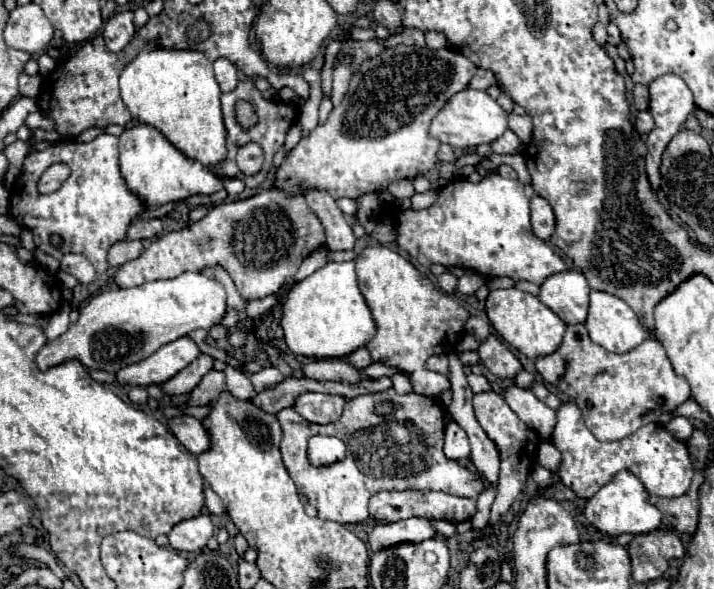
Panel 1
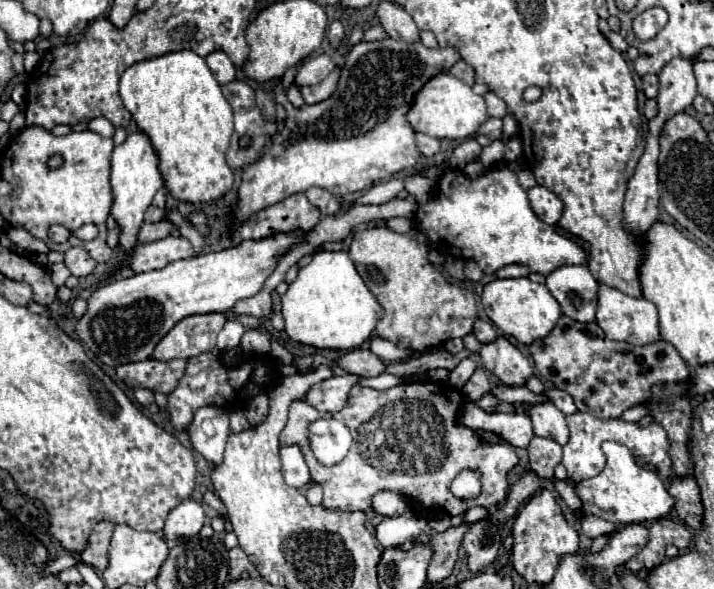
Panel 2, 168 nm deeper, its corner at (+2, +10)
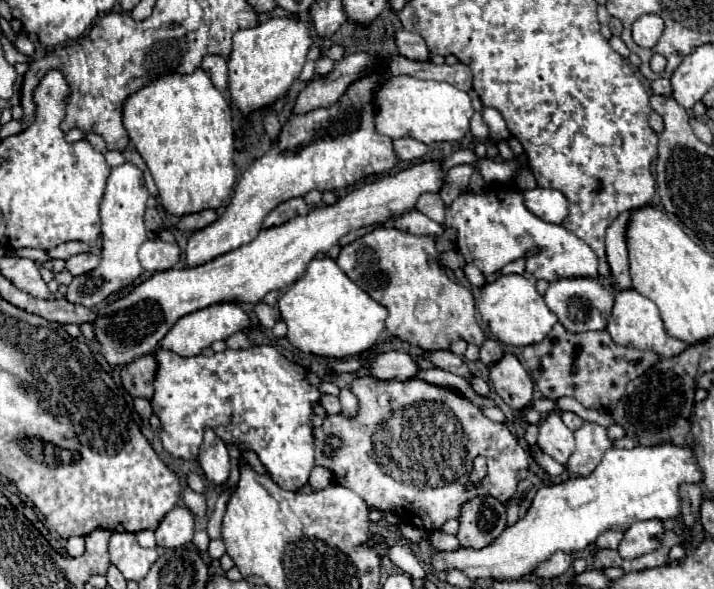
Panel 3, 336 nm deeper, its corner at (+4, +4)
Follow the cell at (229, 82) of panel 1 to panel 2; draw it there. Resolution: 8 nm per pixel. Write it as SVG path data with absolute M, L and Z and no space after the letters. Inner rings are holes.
M212 52L206 56L206 64L212 70L212 74L216 76L216 80L220 84L228 84L236 78L236 66L232 64L232 60L224 54L224 52Z

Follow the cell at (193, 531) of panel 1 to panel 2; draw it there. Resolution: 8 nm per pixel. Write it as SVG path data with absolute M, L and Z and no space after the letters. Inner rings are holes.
M188 498L170 510L166 524L164 524L164 536L168 540L192 538L200 532L204 518L206 518L206 514L204 514L202 504Z

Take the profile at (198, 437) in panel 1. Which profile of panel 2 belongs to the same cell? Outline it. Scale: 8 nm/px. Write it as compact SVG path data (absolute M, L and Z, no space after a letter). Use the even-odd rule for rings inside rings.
M220 406L200 408L194 414L188 434L194 450L198 450L210 464L220 464L230 434L228 412Z

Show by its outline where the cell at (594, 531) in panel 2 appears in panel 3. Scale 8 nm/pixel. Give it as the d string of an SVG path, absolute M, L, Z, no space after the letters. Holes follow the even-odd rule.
M606 530L604 534L600 534L598 536L598 540L596 540L596 546L598 548L616 548L618 546L618 542L622 540L622 532L616 532L616 530Z

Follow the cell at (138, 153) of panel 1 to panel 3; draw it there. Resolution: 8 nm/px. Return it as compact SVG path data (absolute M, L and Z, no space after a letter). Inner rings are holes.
M124 162L122 166L114 166L110 170L104 200L100 206L102 236L104 236L100 266L94 272L88 272L86 276L74 278L72 284L68 286L66 300L74 304L82 304L86 308L96 306L110 294L132 284L142 274L142 266L138 262L138 248L148 240L148 234L144 228L144 210L146 210L148 196L150 194L144 184L144 174L138 166Z

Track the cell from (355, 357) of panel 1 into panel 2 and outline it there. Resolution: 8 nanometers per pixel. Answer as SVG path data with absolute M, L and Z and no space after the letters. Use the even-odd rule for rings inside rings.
M376 336L376 338L370 340L370 350L376 356L380 356L382 360L386 360L386 362L392 362L392 360L398 360L400 362L400 360L406 360L406 358L410 358L414 354L414 350L400 348L400 346L396 346L396 344L380 338L380 336Z

